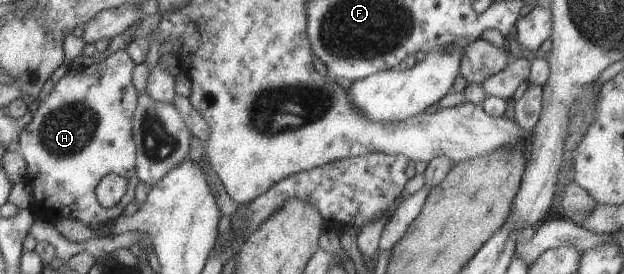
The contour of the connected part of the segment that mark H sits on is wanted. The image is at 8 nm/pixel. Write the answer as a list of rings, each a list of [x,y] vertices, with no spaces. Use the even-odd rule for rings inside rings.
[[[118,50],[105,56],[104,61],[81,67],[79,71],[69,71],[55,83],[49,97],[37,103],[32,111],[32,119],[19,133],[16,147],[25,161],[27,171],[25,183],[30,186],[33,200],[41,207],[53,209],[58,218],[77,219],[89,227],[103,226],[121,215],[128,204],[134,202],[133,191],[138,182],[135,173],[136,147],[132,138],[133,113],[137,103],[137,92],[131,83],[134,63],[127,51]],[[113,174],[127,181],[123,197],[111,207],[103,207],[96,198],[95,186],[103,175]]]

